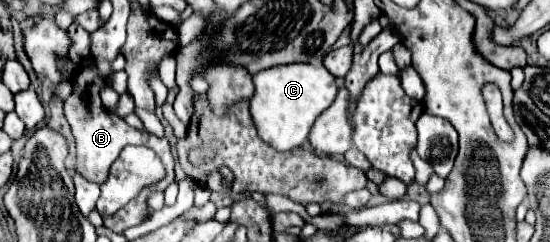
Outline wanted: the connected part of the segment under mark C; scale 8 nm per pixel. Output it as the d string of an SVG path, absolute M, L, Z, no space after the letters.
M294 63L270 67L254 75L254 95L250 97L250 115L258 137L278 151L290 151L306 143L316 117L338 95L336 77L324 65Z

